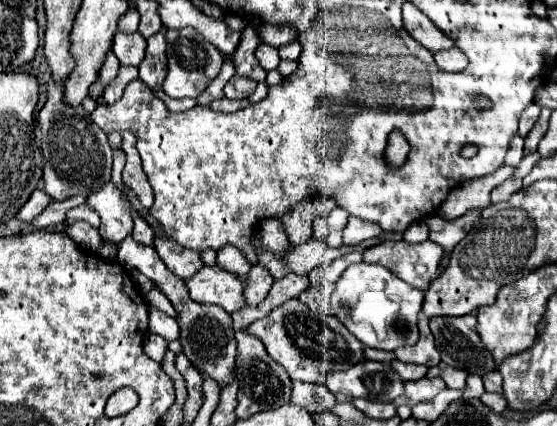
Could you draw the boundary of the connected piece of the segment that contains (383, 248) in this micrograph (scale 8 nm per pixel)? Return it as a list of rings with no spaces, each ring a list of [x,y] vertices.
[[[385,241],[379,243],[375,247],[369,247],[365,251],[365,263],[377,263],[387,267],[389,271],[393,271],[397,277],[401,277],[403,281],[407,281],[409,285],[415,285],[417,289],[427,289],[429,283],[435,279],[437,269],[439,269],[439,261],[443,257],[443,249],[433,245],[433,241],[423,241],[423,243],[405,243],[405,241]]]

